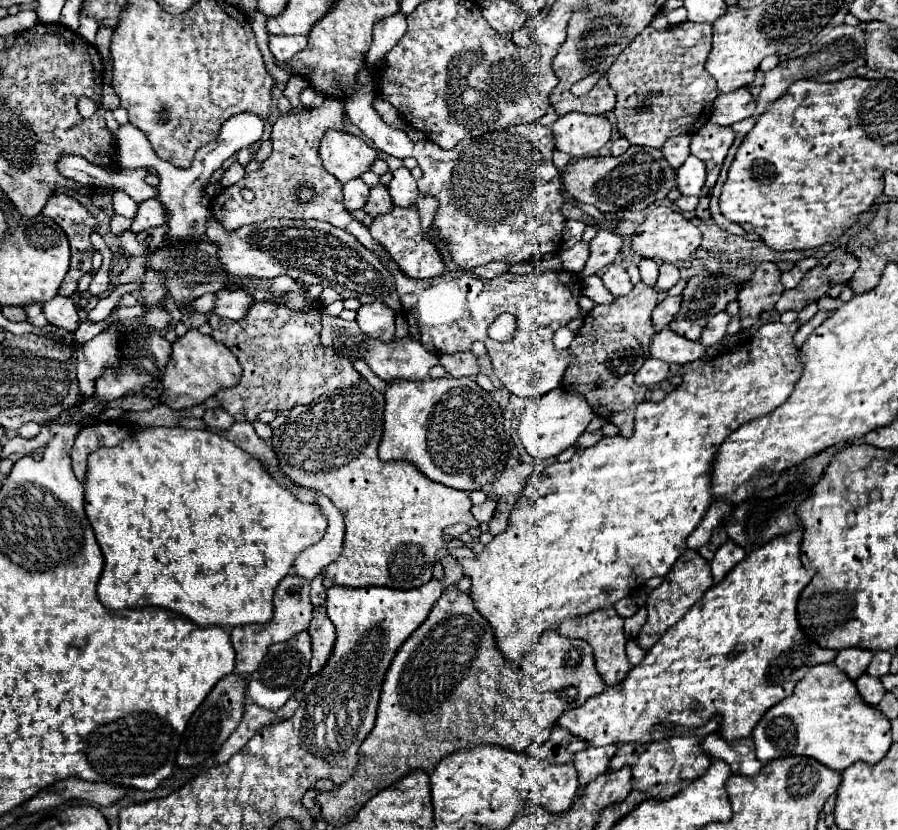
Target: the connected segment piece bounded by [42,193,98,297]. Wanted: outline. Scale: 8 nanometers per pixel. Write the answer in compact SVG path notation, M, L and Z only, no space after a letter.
M54 193L52 199L48 199L44 211L42 211L46 217L54 219L66 233L68 241L70 241L70 249L72 249L72 263L70 263L70 269L62 281L62 287L60 287L60 295L66 295L70 297L76 289L78 289L78 281L84 273L90 273L92 271L92 255L94 255L94 247L90 243L90 233L94 233L98 229L98 219L82 205L78 203L74 197L70 195L64 195L64 193Z

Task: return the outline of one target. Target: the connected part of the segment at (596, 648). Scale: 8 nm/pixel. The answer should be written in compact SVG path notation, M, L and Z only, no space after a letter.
M608 607L608 609L600 609L600 613L590 613L588 617L576 617L576 619L568 619L560 625L558 633L562 637L574 637L574 639L582 639L586 641L592 651L594 651L594 661L596 661L596 669L600 673L600 677L604 679L606 687L612 687L612 685L618 685L626 679L628 671L632 669L628 657L626 657L626 651L624 651L624 645L626 645L626 637L624 637L624 619L616 613L614 607Z

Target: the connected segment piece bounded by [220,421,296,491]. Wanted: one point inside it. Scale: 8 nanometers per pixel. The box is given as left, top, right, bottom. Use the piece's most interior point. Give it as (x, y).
(243, 434)

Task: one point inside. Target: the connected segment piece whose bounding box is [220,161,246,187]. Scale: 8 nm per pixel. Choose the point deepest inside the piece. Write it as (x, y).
(236, 172)

